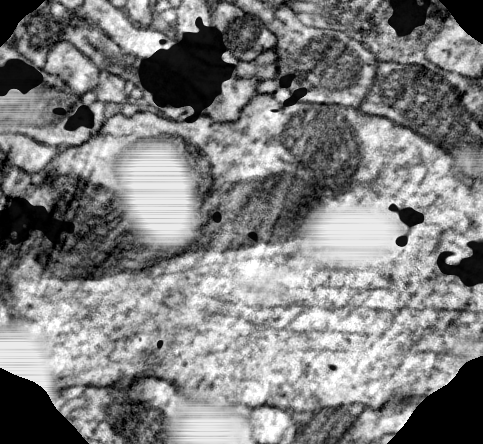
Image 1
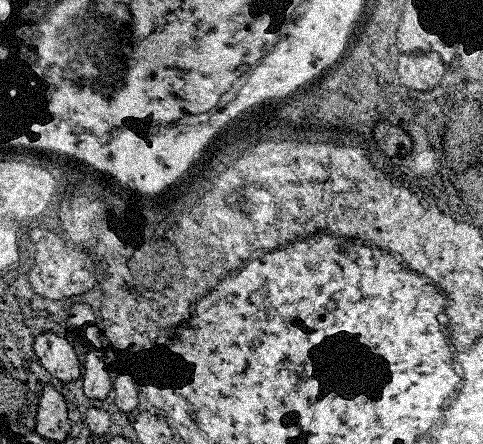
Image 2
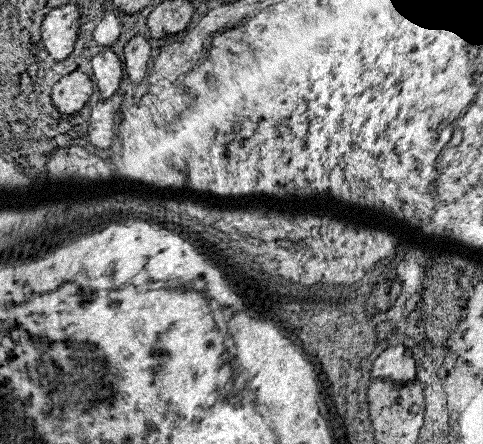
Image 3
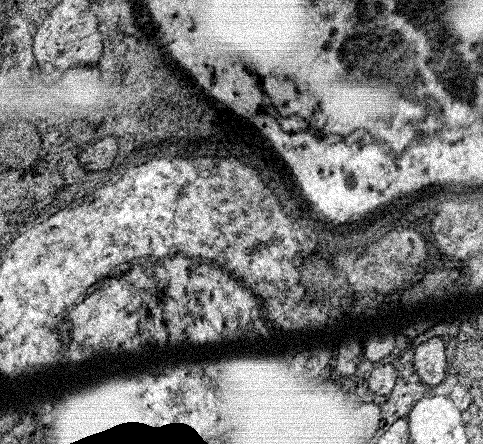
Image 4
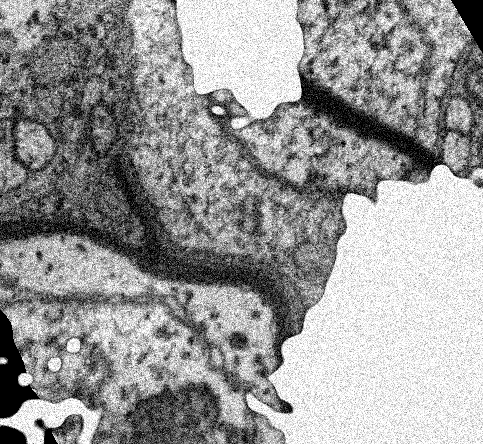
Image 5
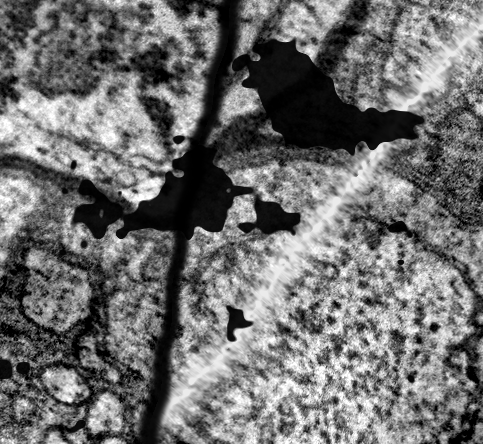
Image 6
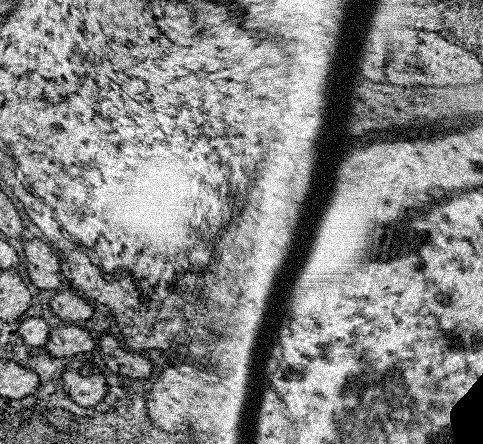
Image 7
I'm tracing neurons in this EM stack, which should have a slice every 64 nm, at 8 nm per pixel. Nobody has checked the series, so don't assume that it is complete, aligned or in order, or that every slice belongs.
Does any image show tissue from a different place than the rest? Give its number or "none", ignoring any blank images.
1

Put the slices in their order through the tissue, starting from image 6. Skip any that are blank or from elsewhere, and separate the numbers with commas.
6, 7, 3, 2, 5, 4

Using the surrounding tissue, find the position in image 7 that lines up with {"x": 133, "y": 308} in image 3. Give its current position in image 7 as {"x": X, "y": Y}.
{"x": 313, "y": 344}

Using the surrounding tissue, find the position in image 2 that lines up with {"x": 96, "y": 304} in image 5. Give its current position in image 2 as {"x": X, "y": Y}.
{"x": 255, "y": 45}

